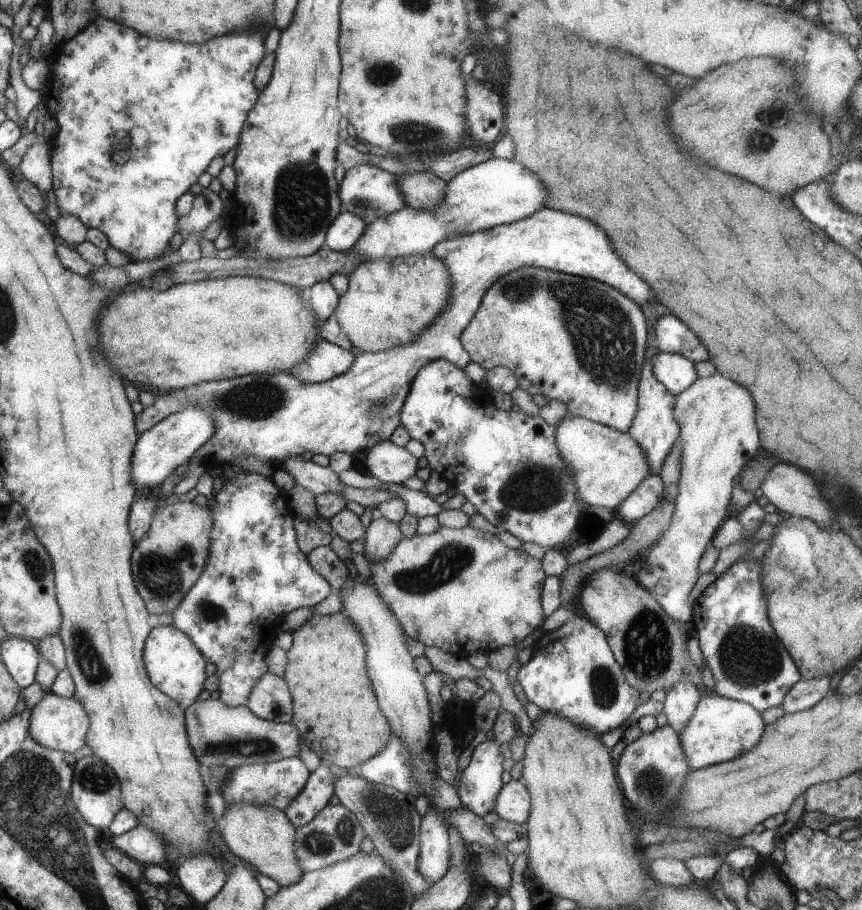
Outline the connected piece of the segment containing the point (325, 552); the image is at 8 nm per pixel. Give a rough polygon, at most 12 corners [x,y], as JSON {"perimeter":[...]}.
{"perimeter":[[329,545],[307,558],[333,591],[340,591],[349,570]]}

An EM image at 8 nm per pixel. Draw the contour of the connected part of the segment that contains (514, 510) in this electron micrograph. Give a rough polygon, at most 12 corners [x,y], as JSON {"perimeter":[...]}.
{"perimeter":[[445,358],[402,426],[499,530],[574,546],[575,474],[539,414]]}

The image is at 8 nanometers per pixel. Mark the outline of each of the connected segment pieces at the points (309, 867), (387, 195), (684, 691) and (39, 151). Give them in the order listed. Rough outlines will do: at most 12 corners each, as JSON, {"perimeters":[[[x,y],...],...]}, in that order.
{"perimeters":[[[327,803],[297,830],[305,872],[360,852],[358,816]],[[371,164],[347,169],[346,213],[367,226],[407,206],[397,176]],[[688,681],[668,689],[667,724],[681,733],[702,698]],[[34,141],[15,171],[52,190],[51,143]]]}

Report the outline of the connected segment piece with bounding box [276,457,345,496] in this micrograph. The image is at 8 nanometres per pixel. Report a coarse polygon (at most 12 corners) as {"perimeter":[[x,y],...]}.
{"perimeter":[[287,457],[276,464],[314,496],[344,496],[345,484],[329,466]]}

